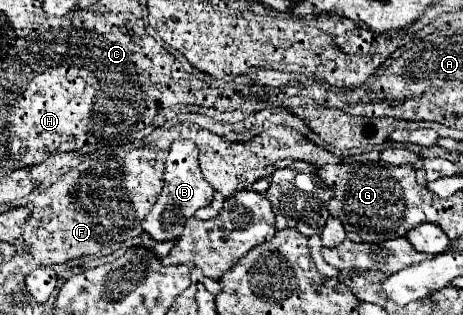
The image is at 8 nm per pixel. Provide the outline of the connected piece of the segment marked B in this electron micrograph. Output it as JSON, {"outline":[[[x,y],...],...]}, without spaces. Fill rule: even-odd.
{"outline":[[[174,141],[166,159],[164,171],[164,189],[152,207],[152,211],[142,221],[142,229],[150,233],[156,241],[174,241],[182,235],[182,227],[188,217],[192,217],[198,209],[208,207],[214,197],[214,187],[202,177],[198,165],[198,147],[194,141]]]}

